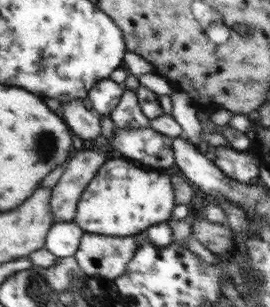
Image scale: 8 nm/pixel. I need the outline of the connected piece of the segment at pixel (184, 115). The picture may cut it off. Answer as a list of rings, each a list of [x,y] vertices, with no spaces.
[[[173,89],[169,98],[172,105],[170,115],[181,126],[179,136],[188,140],[192,145],[198,144],[202,126],[196,119],[196,109],[192,100],[184,91],[179,89]]]

